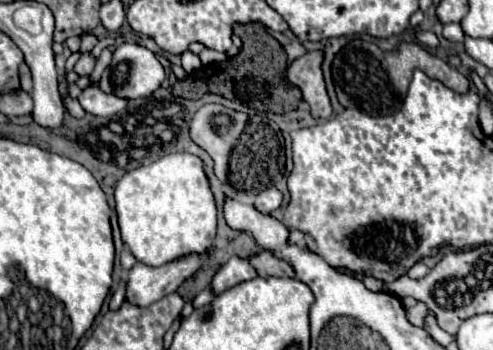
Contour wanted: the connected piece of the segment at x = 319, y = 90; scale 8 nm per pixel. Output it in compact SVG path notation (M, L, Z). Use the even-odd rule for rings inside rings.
M308 52L294 60L294 64L288 68L288 80L300 88L302 100L310 106L310 114L314 118L330 118L332 106L326 94L320 64L322 52Z

